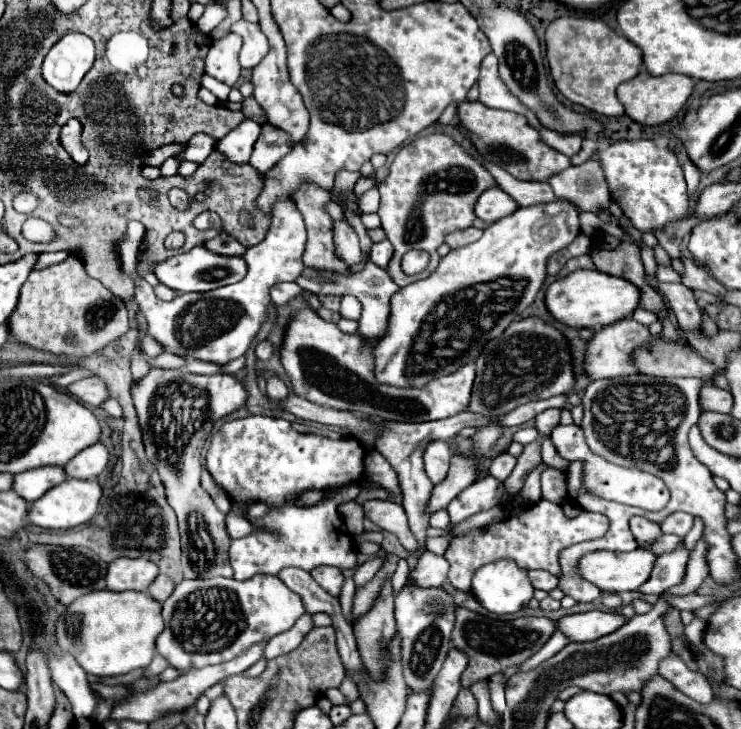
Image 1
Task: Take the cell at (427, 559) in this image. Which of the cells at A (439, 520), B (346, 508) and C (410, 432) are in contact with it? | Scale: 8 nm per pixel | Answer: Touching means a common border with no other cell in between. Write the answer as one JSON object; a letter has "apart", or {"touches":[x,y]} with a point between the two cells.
{"A":"apart","B":"apart","C":{"touches":[417,561]}}

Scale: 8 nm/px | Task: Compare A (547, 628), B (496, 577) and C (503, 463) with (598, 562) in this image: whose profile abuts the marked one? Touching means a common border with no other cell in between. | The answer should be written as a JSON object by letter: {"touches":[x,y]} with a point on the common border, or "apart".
{"A":"apart","B":"apart","C":"apart"}

